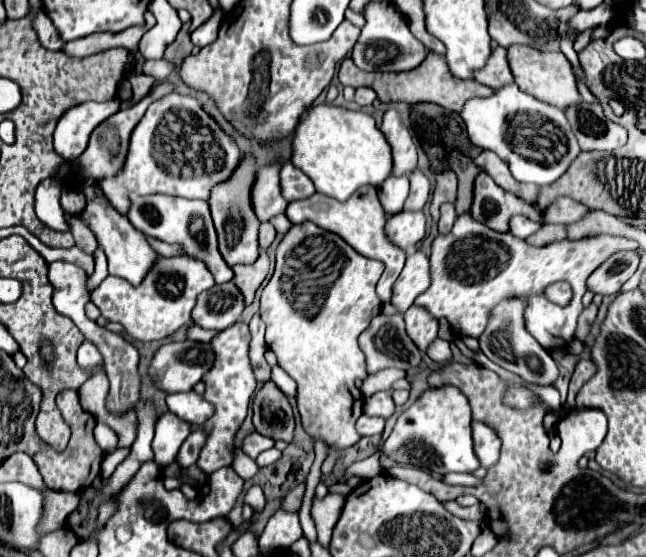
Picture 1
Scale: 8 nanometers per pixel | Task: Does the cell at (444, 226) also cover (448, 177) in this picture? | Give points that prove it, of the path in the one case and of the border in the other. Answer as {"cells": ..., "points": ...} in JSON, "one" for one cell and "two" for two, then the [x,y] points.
{"cells":"two","points":[[438,222],[441,218],[440,208],[445,203],[450,203],[454,205]]}

